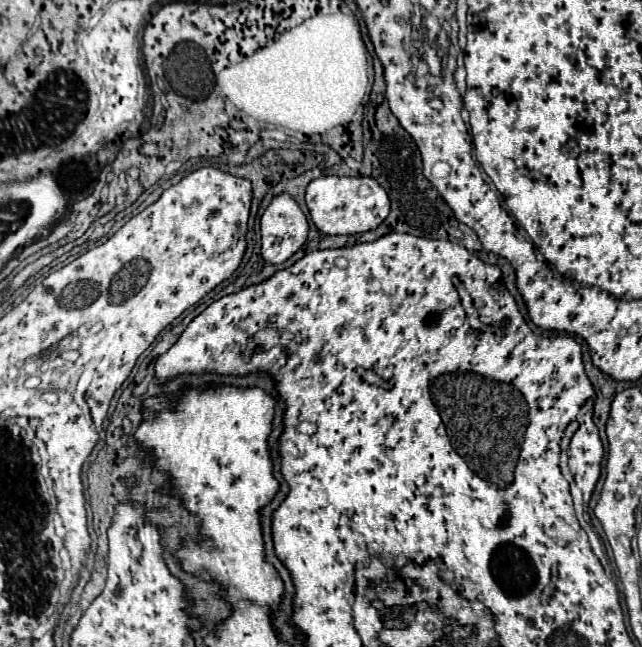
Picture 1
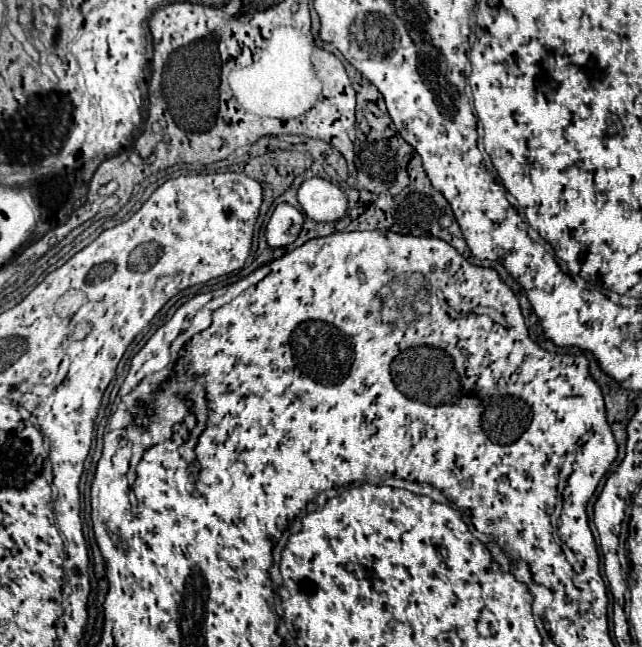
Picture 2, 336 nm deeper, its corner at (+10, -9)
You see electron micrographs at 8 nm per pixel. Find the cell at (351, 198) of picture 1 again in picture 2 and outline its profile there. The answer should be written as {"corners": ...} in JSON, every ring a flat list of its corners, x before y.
{"corners":[[321,177,305,179,299,187,297,199,305,215,313,221,331,223,339,221,347,213,347,197,343,195,343,191]]}

